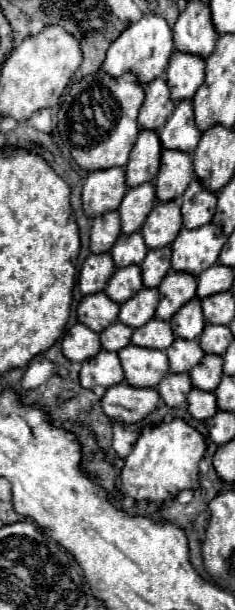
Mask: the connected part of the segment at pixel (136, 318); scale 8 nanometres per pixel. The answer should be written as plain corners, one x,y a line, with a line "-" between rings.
141,289
133,299
125,301
119,311
119,321
127,323
127,327
143,327
147,319
153,319
159,303
157,289

